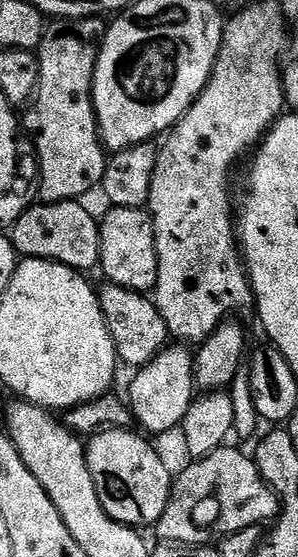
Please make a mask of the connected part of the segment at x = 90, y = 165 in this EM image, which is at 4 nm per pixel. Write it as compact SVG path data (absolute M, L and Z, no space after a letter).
M102 17L55 20L44 29L37 47L39 83L33 101L22 115L21 126L35 145L39 157L39 198L44 202L74 202L96 189L91 178L102 183L109 161L99 138L99 121L91 89L99 45L107 35L108 23Z

